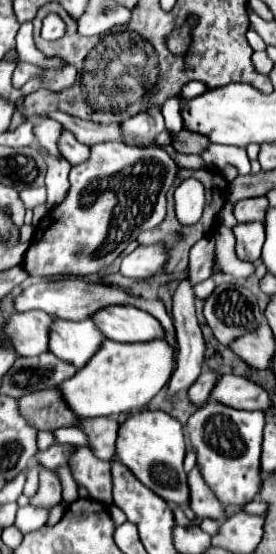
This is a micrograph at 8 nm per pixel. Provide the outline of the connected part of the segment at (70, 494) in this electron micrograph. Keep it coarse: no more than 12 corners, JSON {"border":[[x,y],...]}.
{"border":[[67,466],[57,472],[63,486],[63,502],[77,500],[77,482]]}

